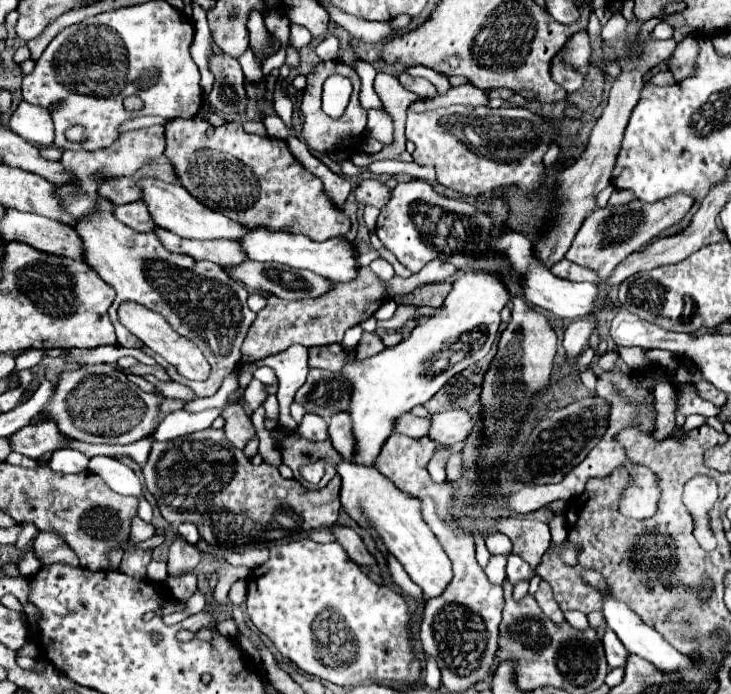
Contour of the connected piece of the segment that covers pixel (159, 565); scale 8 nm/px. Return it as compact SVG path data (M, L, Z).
M152 560L147 567L147 577L155 581L164 581L168 577L167 563Z

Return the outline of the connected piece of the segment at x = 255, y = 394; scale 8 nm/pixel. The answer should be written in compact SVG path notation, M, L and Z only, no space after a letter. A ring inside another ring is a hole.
M253 377L244 392L245 404L254 412L267 397L264 384Z

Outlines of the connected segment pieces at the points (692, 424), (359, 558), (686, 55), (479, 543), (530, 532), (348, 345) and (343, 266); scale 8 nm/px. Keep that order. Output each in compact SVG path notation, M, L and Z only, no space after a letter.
M692 414L692 415L689 415L687 418L686 418L686 423L685 423L685 427L683 427L681 429L680 432L678 432L678 436L680 437L681 435L687 433L688 431L694 429L694 428L697 428L697 427L700 427L702 425L705 424L705 421L706 421L706 417L703 416L703 415L699 415L699 414Z
M332 527L332 535L336 537L336 541L346 549L348 557L352 561L356 561L358 565L372 565L376 563L374 557L366 551L362 539L356 535L356 531L352 531L350 527Z
M688 37L676 45L676 53L668 59L668 69L674 73L676 81L686 79L696 69L696 55L698 55L698 43Z
M476 529L473 531L473 536L476 544L476 559L478 561L478 564L484 568L488 564L491 554L485 545L485 540L482 537L482 532Z
M508 517L508 519L500 519L494 525L500 533L508 535L512 541L512 553L520 555L532 571L536 571L536 567L542 561L542 555L546 553L546 549L550 547L550 529L546 523L536 521L536 519L516 519L516 517Z
M356 325L352 327L352 329L348 329L348 331L346 331L346 335L344 335L344 339L340 341L342 351L346 351L346 353L356 351L356 347L358 347L359 342L359 334L363 334L363 330L360 325Z
M252 229L242 241L248 259L254 261L276 261L282 265L290 265L294 269L310 269L330 281L352 281L358 269L356 251L344 237L332 237L328 241L314 241L306 235L294 235L284 231L268 231L268 229Z

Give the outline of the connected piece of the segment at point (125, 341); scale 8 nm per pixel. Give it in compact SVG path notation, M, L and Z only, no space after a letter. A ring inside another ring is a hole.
M116 323L114 327L116 327L116 335L118 335L118 345L140 349L140 339L136 335L132 335L128 329L124 329L124 325L118 325Z

